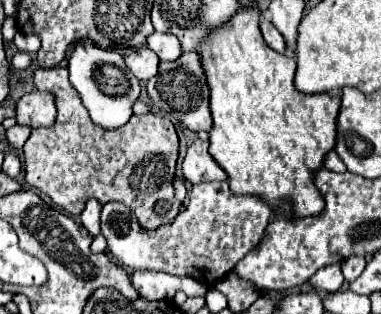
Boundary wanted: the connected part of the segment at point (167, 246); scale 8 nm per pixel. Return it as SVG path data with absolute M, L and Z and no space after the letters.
M224 180L224 182L202 182L202 184L192 186L190 200L184 212L180 212L176 220L172 220L170 224L164 224L156 230L144 230L138 218L132 214L132 210L128 210L128 206L120 202L102 204L100 224L102 224L102 234L108 240L108 252L124 268L134 270L134 272L136 270L160 270L160 272L168 272L176 276L190 276L204 284L216 284L220 278L224 278L226 272L232 270L232 266L236 266L240 258L244 258L244 254L248 254L248 250L256 246L256 242L262 238L268 226L270 214L272 214L272 208L260 196L248 196L248 194L236 196L232 194L232 190L228 188L228 182Z

